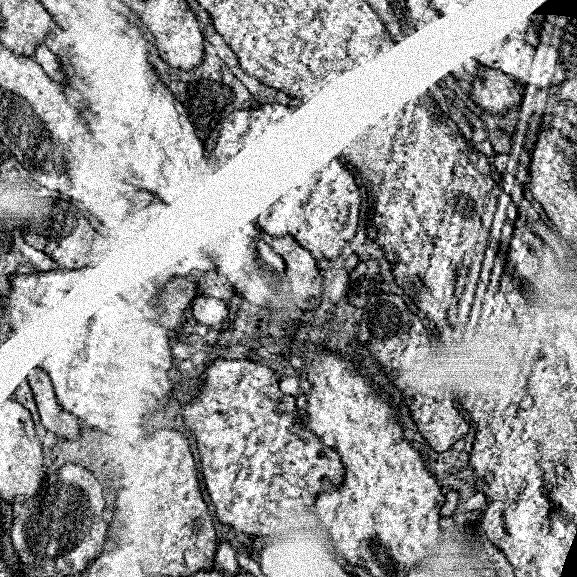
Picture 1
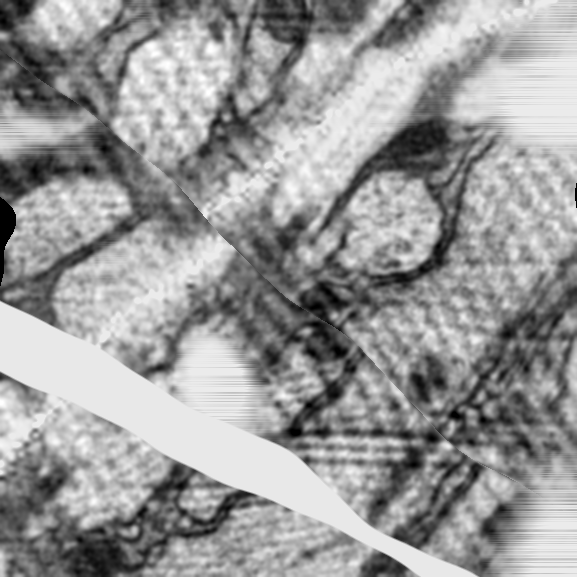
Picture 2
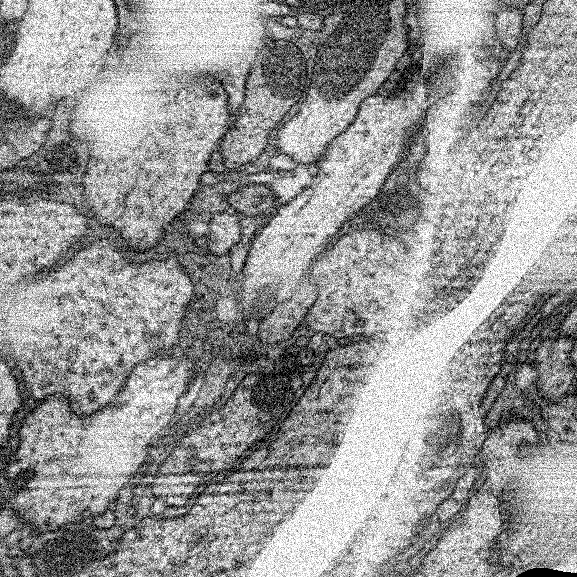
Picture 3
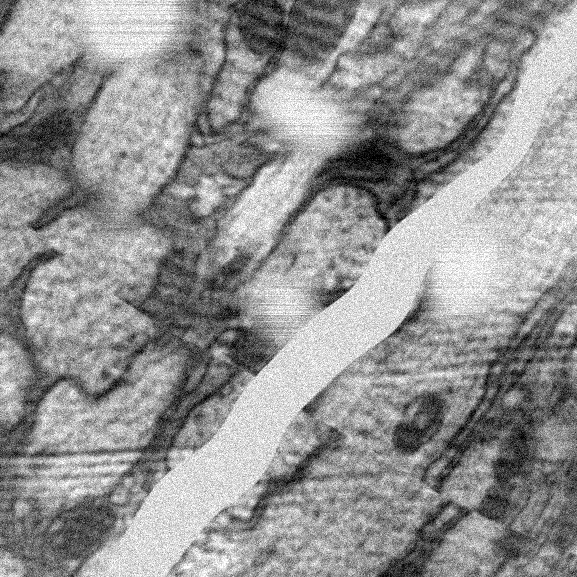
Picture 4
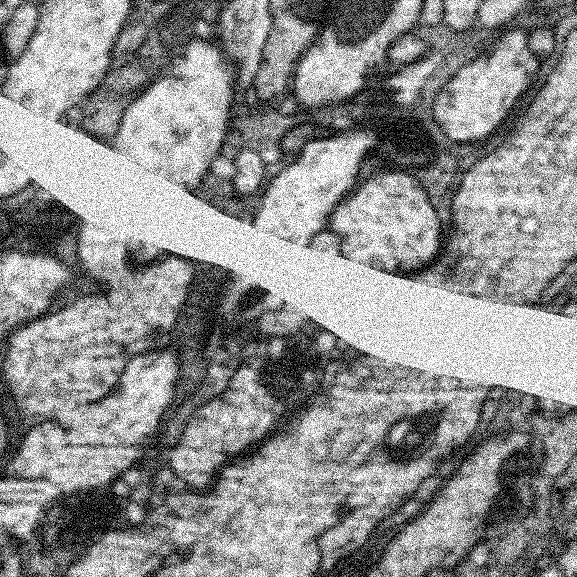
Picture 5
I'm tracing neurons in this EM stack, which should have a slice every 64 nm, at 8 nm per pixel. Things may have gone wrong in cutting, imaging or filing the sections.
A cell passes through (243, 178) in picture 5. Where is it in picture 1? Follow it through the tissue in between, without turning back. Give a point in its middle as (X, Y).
(209, 311)

